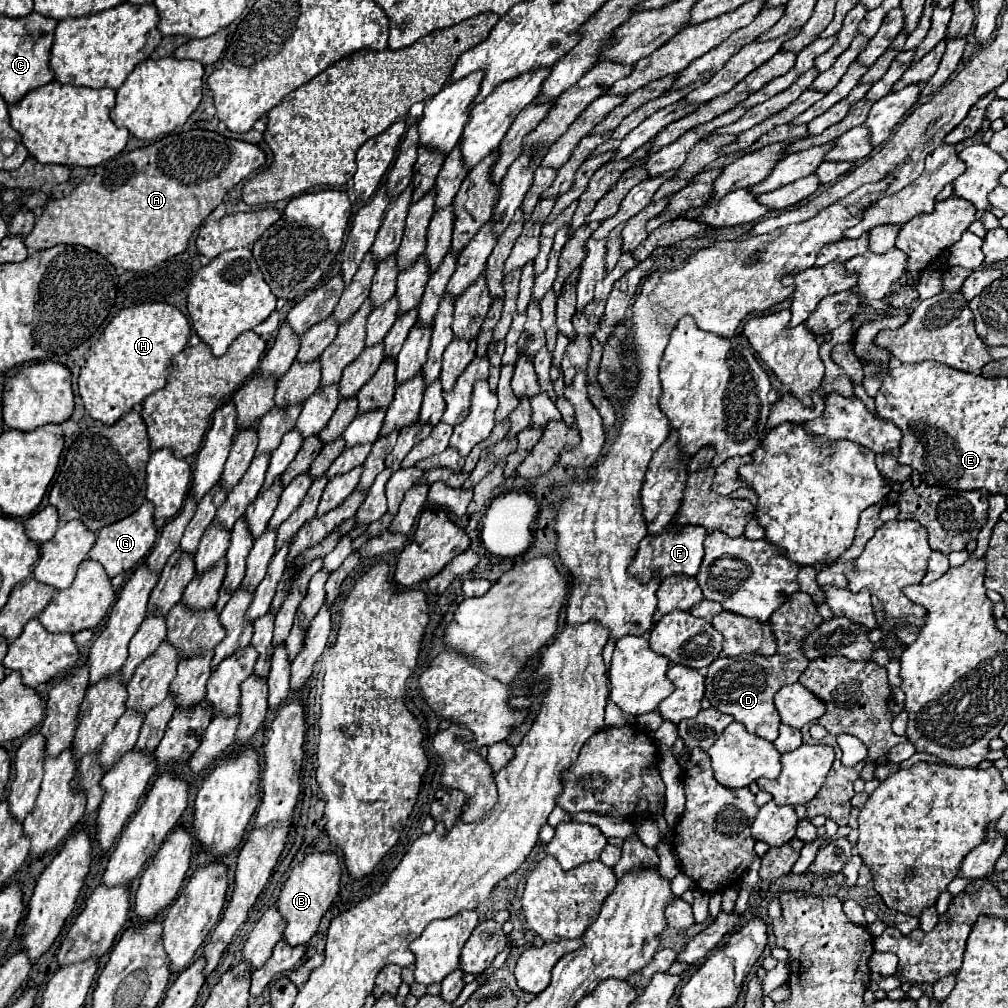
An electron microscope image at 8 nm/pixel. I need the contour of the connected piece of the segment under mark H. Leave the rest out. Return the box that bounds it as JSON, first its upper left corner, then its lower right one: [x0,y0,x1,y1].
[77,303,189,425]

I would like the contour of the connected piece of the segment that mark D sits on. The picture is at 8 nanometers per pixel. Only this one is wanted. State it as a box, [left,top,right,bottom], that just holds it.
[705,593,823,741]

